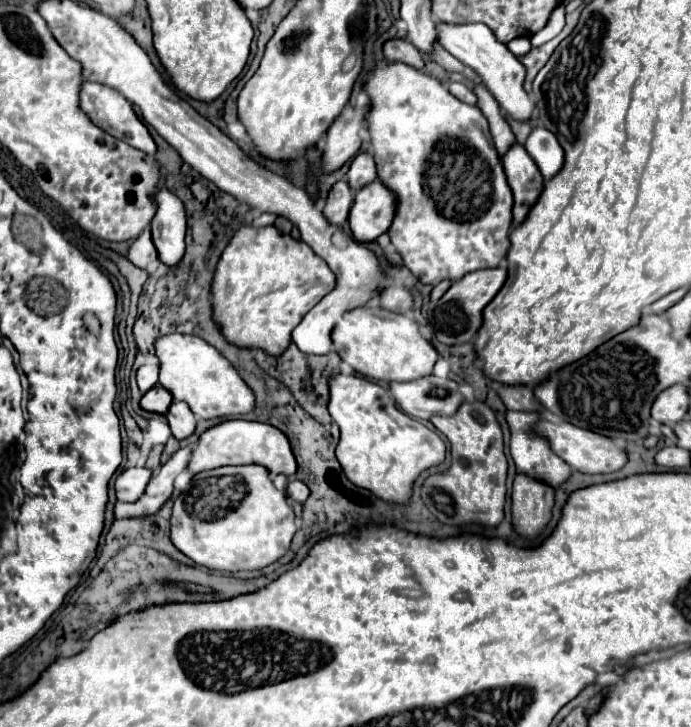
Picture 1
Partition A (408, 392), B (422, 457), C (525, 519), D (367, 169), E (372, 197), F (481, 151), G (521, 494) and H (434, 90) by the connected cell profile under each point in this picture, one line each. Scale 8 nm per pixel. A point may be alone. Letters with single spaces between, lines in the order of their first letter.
A
B
C G
D
E
F H

